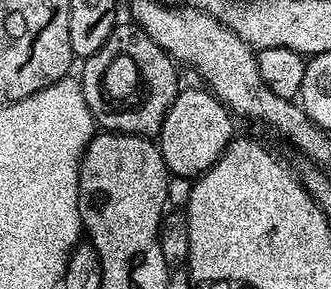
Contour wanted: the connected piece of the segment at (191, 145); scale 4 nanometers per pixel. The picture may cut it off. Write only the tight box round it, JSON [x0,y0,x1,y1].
[159,87,235,180]

